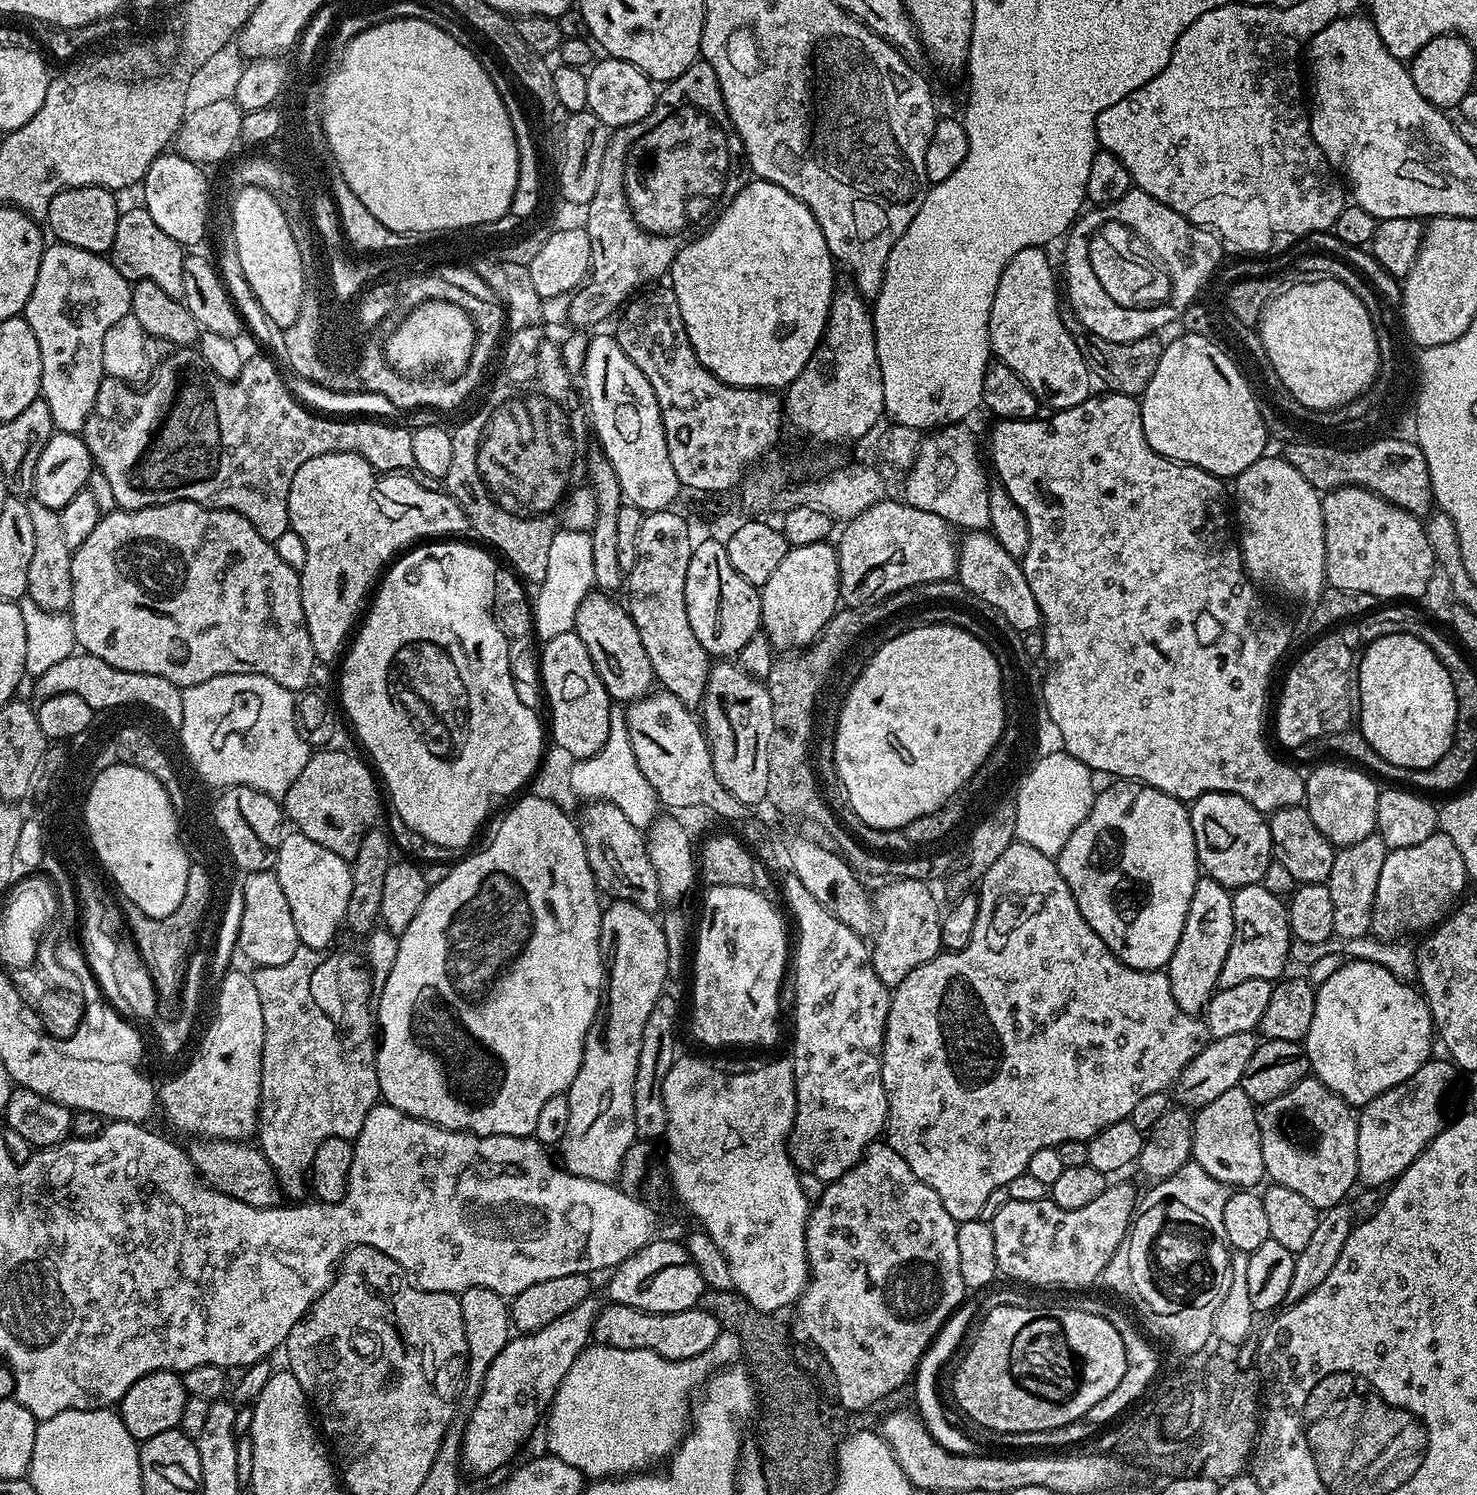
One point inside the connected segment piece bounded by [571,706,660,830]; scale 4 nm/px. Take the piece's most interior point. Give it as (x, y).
(613, 776)

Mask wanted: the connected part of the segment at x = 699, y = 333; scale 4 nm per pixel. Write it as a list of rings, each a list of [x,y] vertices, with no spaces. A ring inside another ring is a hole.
[[[752,178],[745,183],[744,189],[730,202],[730,206],[726,206],[723,212],[711,221],[710,227],[704,231],[699,233],[701,236],[697,240],[692,240],[689,244],[687,241],[677,252],[676,259],[670,265],[670,277],[672,276],[670,287],[672,293],[678,298],[678,310],[682,310],[684,329],[690,338],[690,346],[694,350],[698,362],[702,362],[702,366],[706,366],[706,370],[710,370],[710,374],[717,376],[722,383],[735,388],[787,389],[788,385],[794,382],[794,378],[798,378],[798,374],[802,374],[802,366],[806,366],[806,362],[810,362],[814,350],[820,345],[820,339],[823,338],[828,325],[832,294],[838,287],[838,281],[836,281],[838,268],[826,246],[826,238],[822,234],[814,214],[810,214],[808,207],[802,202],[798,202],[798,198],[794,198],[794,194],[782,190],[782,186],[778,186],[774,182]]]

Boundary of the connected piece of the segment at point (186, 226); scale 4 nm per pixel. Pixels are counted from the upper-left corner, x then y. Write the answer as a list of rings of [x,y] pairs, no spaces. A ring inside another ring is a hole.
[[[161,154],[154,158],[154,162],[148,167],[142,181],[144,188],[144,200],[142,206],[158,222],[161,230],[166,230],[170,238],[174,238],[179,244],[191,246],[196,244],[204,236],[204,231],[209,231],[209,197],[208,180],[204,177],[205,169],[201,165],[190,161],[177,154]]]

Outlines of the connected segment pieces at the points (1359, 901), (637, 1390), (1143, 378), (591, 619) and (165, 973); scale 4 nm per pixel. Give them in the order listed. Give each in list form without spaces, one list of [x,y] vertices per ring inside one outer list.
[[[1378,834],[1362,838],[1362,842],[1354,842],[1354,846],[1339,849],[1334,858],[1334,866],[1330,866],[1327,886],[1330,890],[1330,902],[1334,902],[1334,933],[1344,940],[1360,940],[1372,931],[1372,911],[1374,898],[1378,890],[1378,878],[1382,875],[1382,862],[1386,862],[1390,849],[1388,843]]]
[[[721,1330],[710,1350],[685,1360],[667,1360],[645,1348],[622,1350],[593,1343],[576,1355],[574,1366],[562,1378],[556,1397],[547,1409],[547,1451],[574,1466],[586,1478],[619,1478],[651,1469],[648,1468],[651,1464],[667,1461],[685,1437],[690,1424],[688,1395],[717,1370],[739,1361],[741,1356],[738,1334],[727,1330]]]
[[[1070,310],[1061,311],[1060,317],[1078,350],[1082,350],[1082,358],[1086,362],[1088,371],[1097,381],[1105,384],[1108,392],[1121,392],[1123,396],[1139,397],[1150,382],[1154,370],[1158,366],[1158,358],[1162,351],[1161,341],[1156,341],[1155,335],[1147,336],[1134,342],[1110,342],[1106,338],[1098,338]]]
[[[602,590],[589,592],[575,614],[574,630],[585,643],[608,696],[616,702],[631,702],[649,695],[656,679],[632,617],[621,603],[619,605],[612,599],[609,593]]]
[[[189,867],[186,894],[182,898],[182,906],[178,906],[178,910],[174,910],[170,922],[155,920],[142,914],[142,910],[138,910],[138,906],[134,906],[134,902],[126,899],[119,901],[118,908],[126,921],[127,931],[137,950],[140,951],[144,965],[148,967],[148,973],[152,976],[152,983],[156,985],[159,993],[178,992],[177,985],[181,983],[182,973],[185,971],[186,961],[189,959],[190,949],[193,947],[193,945],[191,946],[192,939],[196,936],[196,929],[199,929],[202,924],[198,918],[201,908],[204,908],[207,893],[208,885],[204,872],[200,871],[200,868]]]

